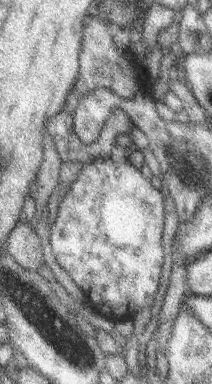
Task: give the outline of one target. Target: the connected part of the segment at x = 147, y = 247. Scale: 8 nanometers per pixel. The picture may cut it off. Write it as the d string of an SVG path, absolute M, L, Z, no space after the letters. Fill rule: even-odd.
M109 157L104 160L94 160L90 164L84 163L80 169L80 173L76 179L69 185L69 188L61 192L61 201L57 205L56 217L54 223L49 225L49 243L51 254L54 256L56 263L69 276L83 296L88 298L88 308L91 311L98 313L100 316L124 317L135 313L140 307L149 307L152 305L156 291L159 285L160 271L162 269L162 247L160 246L160 237L162 235L162 193L155 189L149 182L149 179L144 178L140 174L140 170L132 166L128 161L112 161Z

